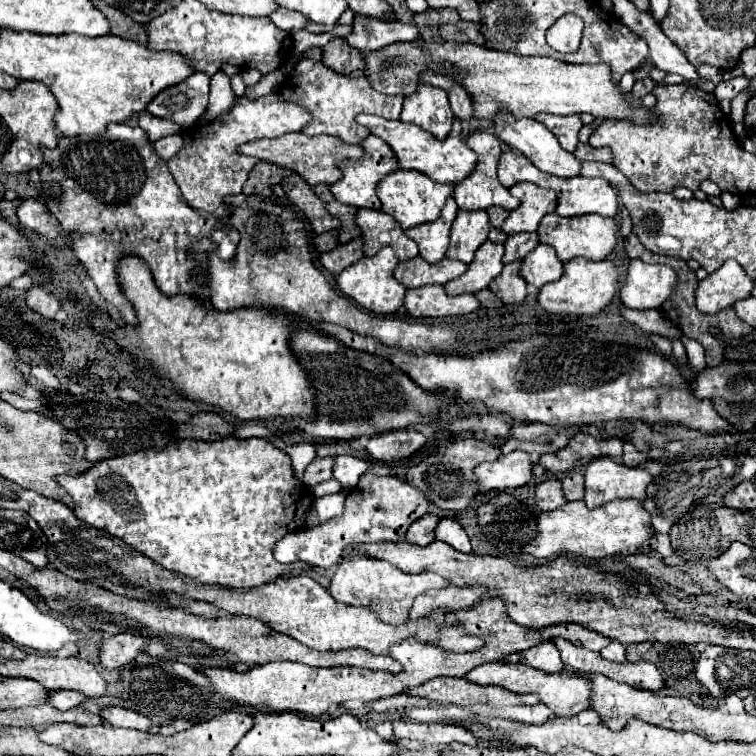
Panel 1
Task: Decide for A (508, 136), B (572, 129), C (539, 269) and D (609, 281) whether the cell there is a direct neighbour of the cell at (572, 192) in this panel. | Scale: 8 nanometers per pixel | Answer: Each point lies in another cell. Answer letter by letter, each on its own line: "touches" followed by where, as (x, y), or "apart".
A: touches (566, 177)
B: apart
C: apart
D: apart

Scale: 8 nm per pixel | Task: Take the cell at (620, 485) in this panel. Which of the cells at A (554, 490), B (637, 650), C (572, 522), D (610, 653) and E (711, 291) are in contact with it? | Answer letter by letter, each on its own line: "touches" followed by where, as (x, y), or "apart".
A: apart
B: apart
C: touches (609, 501)
D: apart
E: apart

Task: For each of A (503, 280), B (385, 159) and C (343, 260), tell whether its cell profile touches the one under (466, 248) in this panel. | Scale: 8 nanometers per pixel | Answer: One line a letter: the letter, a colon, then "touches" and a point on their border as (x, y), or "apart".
A: apart
B: apart
C: apart

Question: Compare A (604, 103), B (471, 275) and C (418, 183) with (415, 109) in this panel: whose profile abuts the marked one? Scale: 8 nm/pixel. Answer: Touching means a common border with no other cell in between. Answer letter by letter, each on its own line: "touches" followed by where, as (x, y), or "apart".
A: touches (414, 91)
B: apart
C: apart

